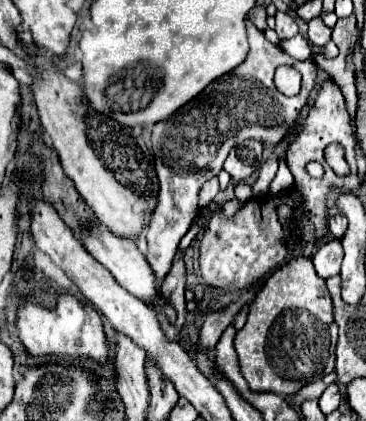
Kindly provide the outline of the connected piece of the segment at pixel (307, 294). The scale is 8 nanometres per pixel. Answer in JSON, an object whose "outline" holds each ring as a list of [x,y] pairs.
{"outline":[[[297,254],[265,280],[249,306],[247,324],[235,336],[241,372],[251,390],[295,394],[307,382],[335,368],[337,326],[325,280],[315,274],[311,258]]]}

